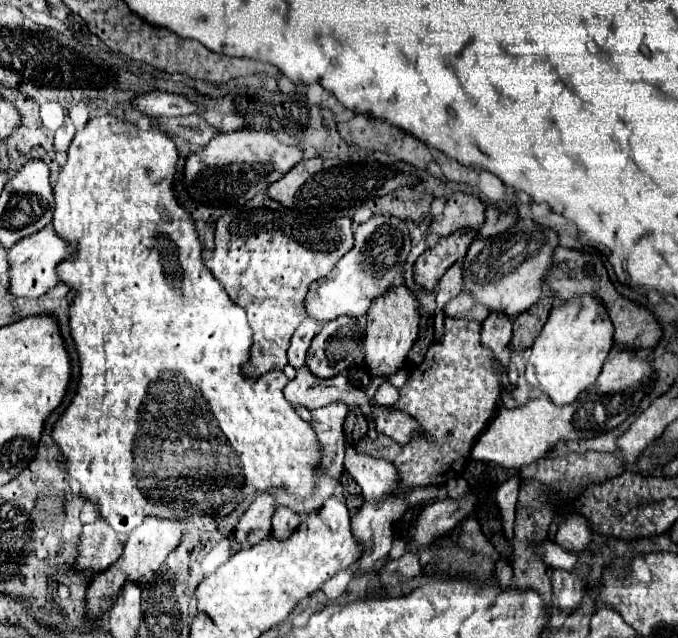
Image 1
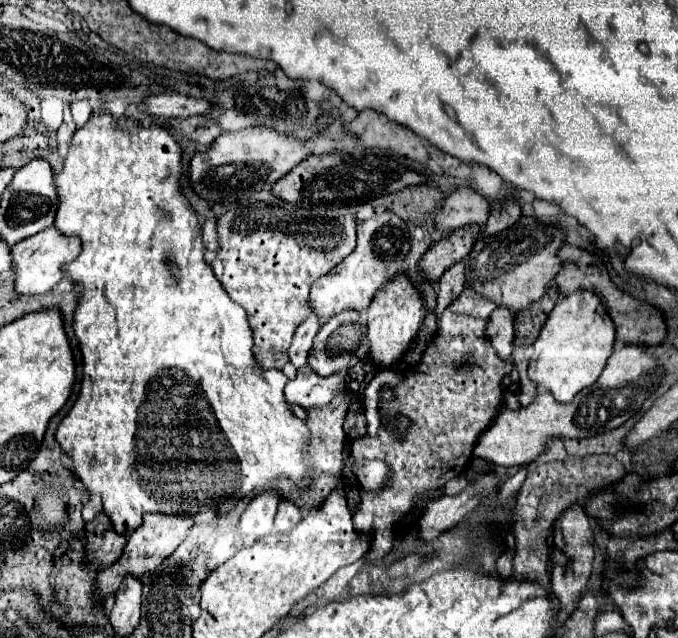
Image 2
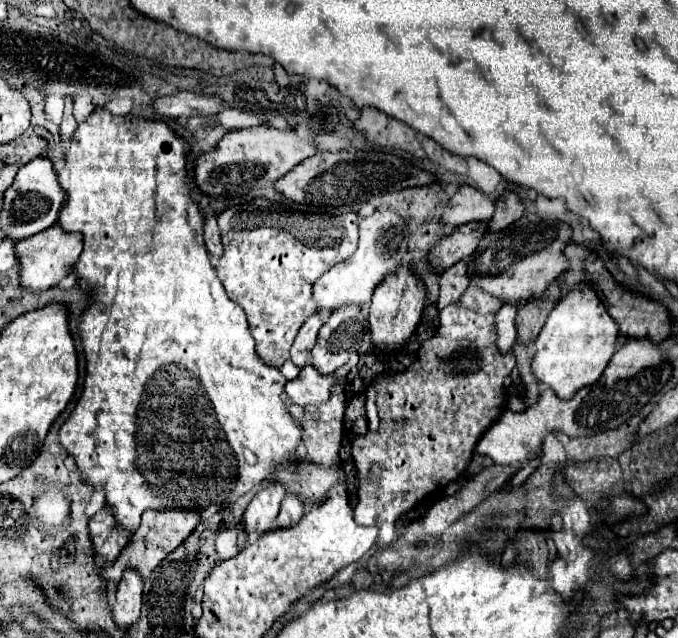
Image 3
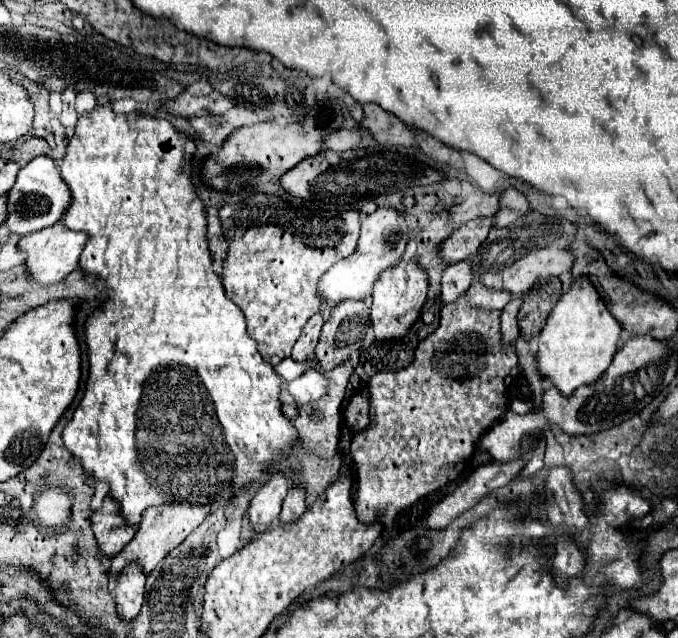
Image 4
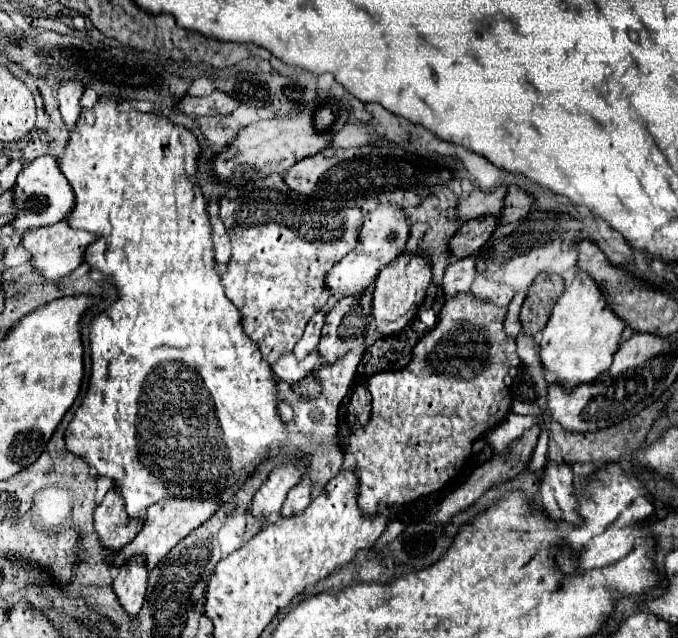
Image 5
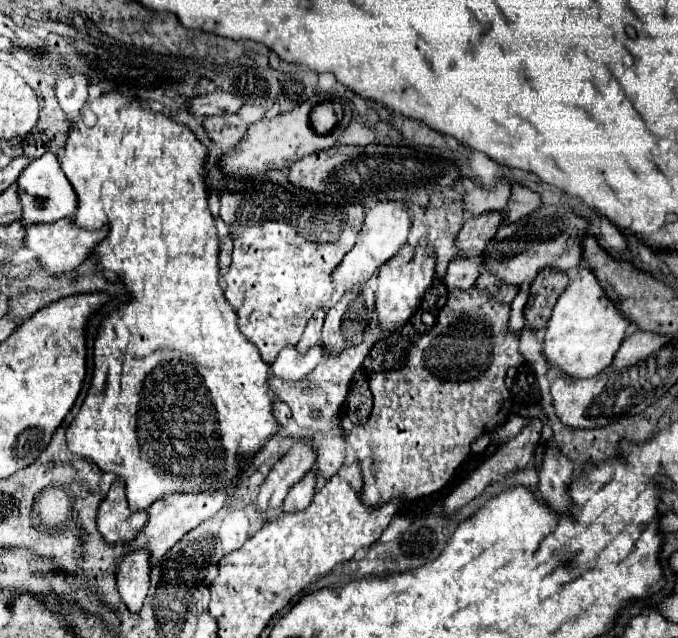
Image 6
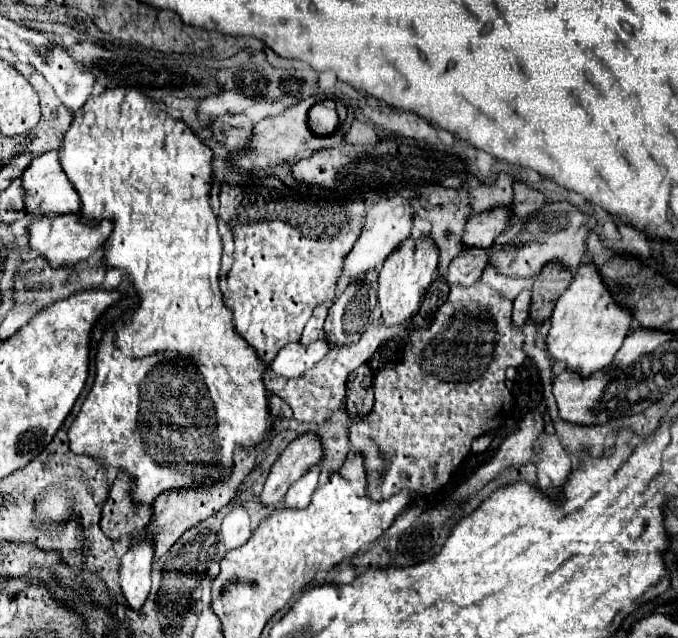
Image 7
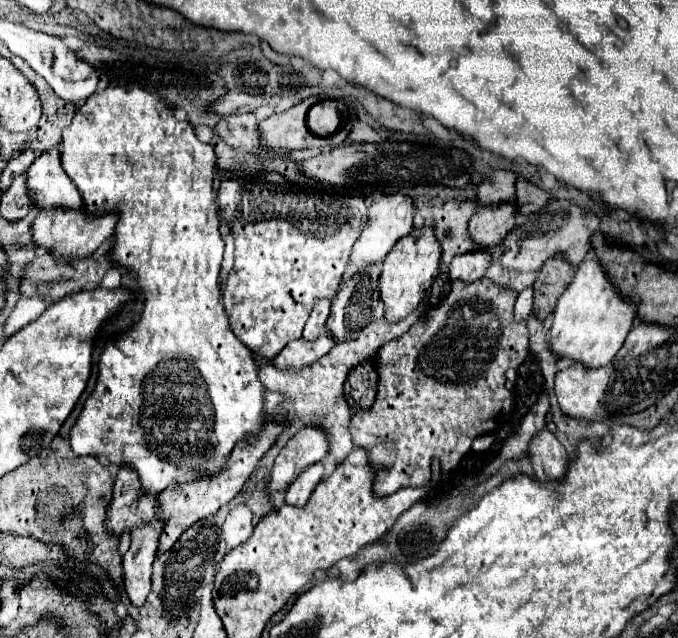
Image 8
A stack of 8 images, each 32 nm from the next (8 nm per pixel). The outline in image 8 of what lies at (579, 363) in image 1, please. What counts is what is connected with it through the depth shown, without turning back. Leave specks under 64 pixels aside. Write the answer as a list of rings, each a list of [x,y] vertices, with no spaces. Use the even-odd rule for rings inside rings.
[[[598,258],[582,260],[576,276],[560,296],[554,310],[554,324],[550,328],[550,342],[554,354],[572,358],[572,362],[588,366],[604,366],[622,348],[638,314],[638,302],[622,298],[610,284],[610,276]]]

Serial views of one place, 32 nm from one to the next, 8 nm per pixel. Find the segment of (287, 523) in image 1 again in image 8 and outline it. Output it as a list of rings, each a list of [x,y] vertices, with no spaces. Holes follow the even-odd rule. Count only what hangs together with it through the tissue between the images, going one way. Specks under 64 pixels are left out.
[[[316,462],[316,464],[310,464],[308,468],[304,468],[294,478],[294,482],[288,486],[286,502],[296,504],[296,506],[304,506],[308,502],[308,496],[312,494],[316,484],[320,482],[322,474],[324,474],[324,464],[322,462]]]

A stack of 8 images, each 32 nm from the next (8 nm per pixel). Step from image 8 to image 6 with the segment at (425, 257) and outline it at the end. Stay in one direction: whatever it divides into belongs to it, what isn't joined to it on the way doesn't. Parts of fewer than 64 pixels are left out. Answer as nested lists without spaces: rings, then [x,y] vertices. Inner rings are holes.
[[[402,246],[398,254],[388,260],[378,272],[378,292],[376,292],[376,310],[380,326],[384,330],[394,330],[406,324],[422,304],[426,288],[436,280],[436,252],[432,246]]]

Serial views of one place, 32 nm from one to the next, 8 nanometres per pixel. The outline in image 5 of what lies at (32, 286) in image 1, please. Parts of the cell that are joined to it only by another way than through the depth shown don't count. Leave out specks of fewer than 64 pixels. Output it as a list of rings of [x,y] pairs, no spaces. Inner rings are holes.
[[[60,220],[52,226],[42,226],[42,228],[34,228],[34,230],[28,230],[22,238],[22,246],[26,250],[32,252],[32,264],[38,268],[38,272],[42,276],[46,276],[46,280],[60,280],[62,276],[70,274],[72,270],[76,270],[82,260],[84,260],[84,252],[86,248],[96,240],[96,236],[92,232],[86,232],[86,230],[76,230],[76,228],[70,228],[66,220]]]

